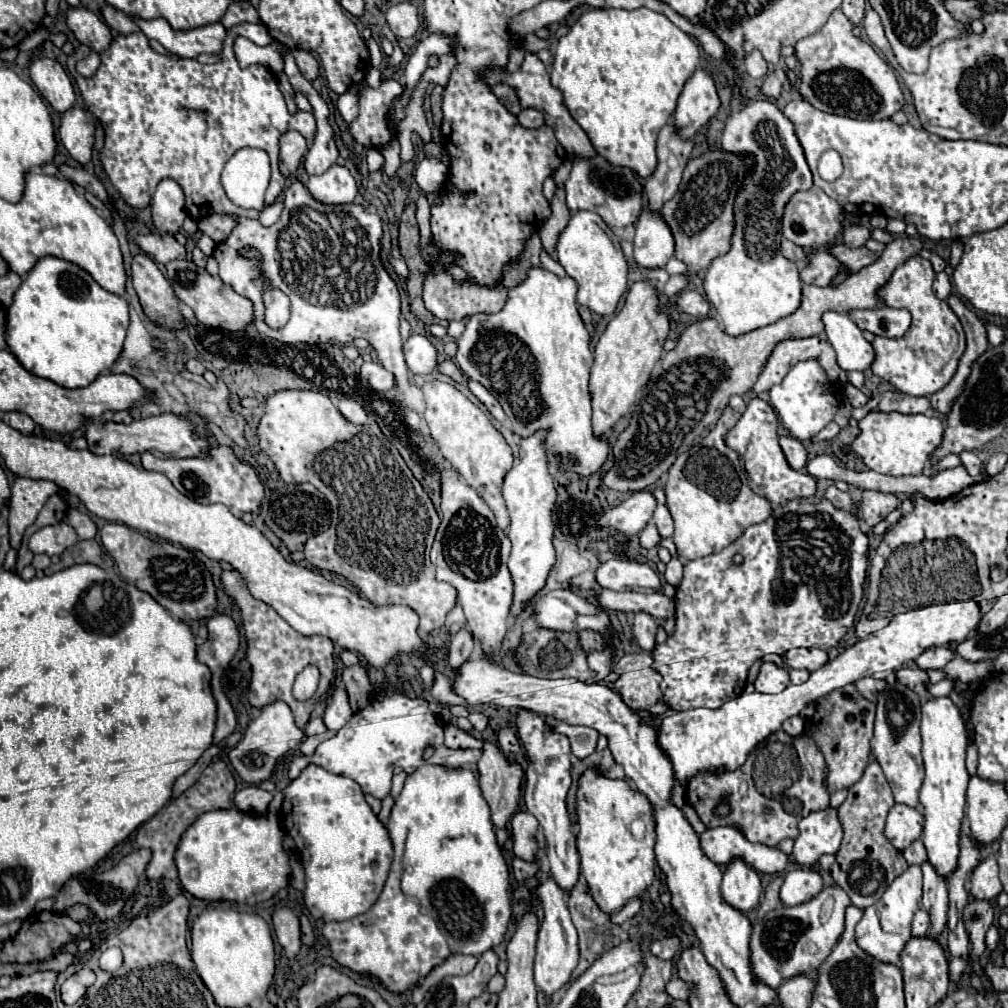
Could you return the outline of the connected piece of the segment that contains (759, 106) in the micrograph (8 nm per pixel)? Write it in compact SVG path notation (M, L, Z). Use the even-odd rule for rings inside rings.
M734 87L732 113L726 121L722 143L724 143L722 149L728 153L754 157L754 169L744 175L742 187L738 189L734 199L734 233L730 241L730 251L726 255L716 257L704 275L704 291L708 301L718 311L724 331L736 337L746 331L754 331L758 327L770 325L780 317L794 313L800 307L802 283L800 283L798 267L780 253L782 213L788 199L796 191L812 187L812 173L802 155L802 147L798 147L798 137L794 135L794 125L790 123L790 119L786 119L784 113L770 101L762 101L762 99L742 101L738 87Z

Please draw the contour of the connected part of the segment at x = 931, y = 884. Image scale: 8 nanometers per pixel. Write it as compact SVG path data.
M922 863L924 873L924 897L922 897L922 909L930 915L930 939L938 939L946 927L948 921L948 887L946 881L930 867L930 863Z

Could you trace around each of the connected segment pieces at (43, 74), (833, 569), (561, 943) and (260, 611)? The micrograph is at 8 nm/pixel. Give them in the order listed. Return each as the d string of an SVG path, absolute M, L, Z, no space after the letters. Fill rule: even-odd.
M46 57L32 61L30 77L32 77L36 89L44 95L44 99L58 113L62 113L74 105L76 95L74 95L72 81L58 61L46 59Z
M798 497L798 499L790 499L784 505L778 505L772 509L770 517L758 525L746 527L744 533L730 543L726 549L722 549L720 553L712 553L706 555L702 559L692 559L684 565L684 579L682 585L676 587L676 595L674 595L674 603L676 603L676 629L674 633L662 643L656 645L652 657L652 669L658 671L662 675L662 683L660 683L660 691L662 691L662 701L672 709L672 711L688 711L688 709L698 709L698 707L708 707L708 709L720 709L726 701L738 697L744 691L746 685L746 677L748 677L748 669L752 667L754 661L762 659L766 653L776 653L776 655L784 655L788 649L794 647L818 647L818 649L832 649L836 647L844 635L848 633L848 629L854 625L862 595L864 595L864 579L866 579L866 567L868 567L868 537L866 533L860 529L860 517L858 513L852 511L842 511L836 509L828 499L818 499L818 497ZM740 553L744 555L744 563L742 565L734 565L732 557ZM822 603L830 603L830 615L824 609Z
M538 871L538 879L542 879L542 887L538 887L538 895L542 895L542 907L544 907L544 921L538 933L538 945L536 945L536 959L534 959L534 983L544 993L548 1005L554 1005L554 995L570 983L570 975L578 965L578 935L572 925L564 891L550 879L544 871Z
M226 569L222 571L222 587L224 593L238 605L240 609L240 619L244 625L244 635L246 635L246 659L252 667L252 679L250 679L250 691L248 691L248 701L252 707L262 709L266 703L272 703L276 699L282 699L290 705L296 725L300 729L306 727L310 713L314 711L314 705L318 697L312 697L308 701L296 701L292 695L292 683L294 677L306 667L306 665L316 665L320 669L320 687L318 689L328 689L330 681L334 679L334 643L322 635L300 635L294 631L272 607L266 603L258 603L256 599L250 599L250 593L242 587L242 581L236 577L236 571Z

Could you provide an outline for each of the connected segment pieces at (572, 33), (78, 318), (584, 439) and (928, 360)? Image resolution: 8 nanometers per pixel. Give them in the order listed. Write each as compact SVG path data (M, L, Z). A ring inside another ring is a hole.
M646 7L634 11L590 9L576 19L564 37L560 37L550 79L562 93L564 105L574 121L586 131L596 153L610 159L610 163L630 167L640 177L648 177L656 167L656 133L672 117L676 99L686 79L698 69L698 65L698 45L664 13L656 13Z
M48 255L36 261L28 277L16 289L12 305L8 307L4 337L8 351L20 361L26 371L36 377L50 379L60 387L78 389L88 387L104 369L110 369L118 359L126 339L128 319L128 303L122 297L102 289L82 267Z
M532 265L526 279L508 289L508 299L498 313L476 313L464 323L464 333L456 339L456 363L468 379L482 383L502 405L516 435L530 435L538 427L550 427L546 435L546 449L550 451L550 465L562 467L576 475L596 473L606 457L610 445L606 437L594 439L590 427L590 393L588 377L592 367L590 335L578 315L576 307L576 281L572 277L558 277L552 271Z
M914 255L894 271L890 281L878 293L884 305L908 309L912 313L912 327L906 333L906 339L876 337L872 341L876 349L872 373L888 381L894 389L914 397L928 397L946 387L948 381L954 377L958 361L966 349L961 322L950 309L950 305L934 295L932 281L934 269L930 261Z

